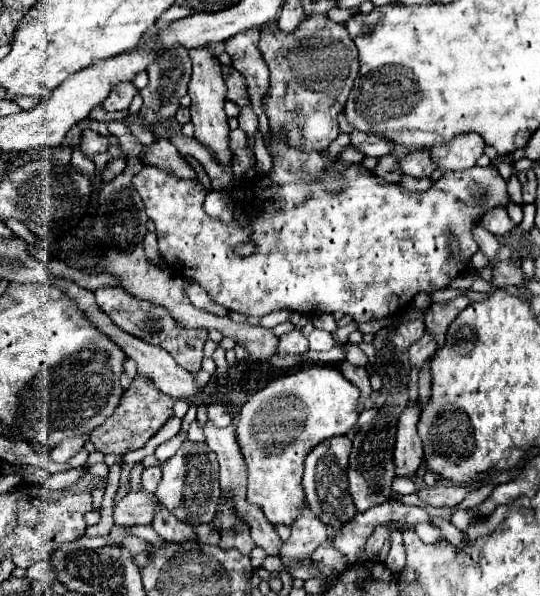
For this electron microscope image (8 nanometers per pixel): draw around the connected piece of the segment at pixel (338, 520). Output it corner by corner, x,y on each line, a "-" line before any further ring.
336,435
316,445
316,449
312,449
312,453
306,457
306,471
302,479
306,503
312,511
316,511
320,519
324,519
324,525
330,525
334,531
356,515
356,509
352,509
352,501
348,501
348,481
346,481
350,451
352,451
350,437

